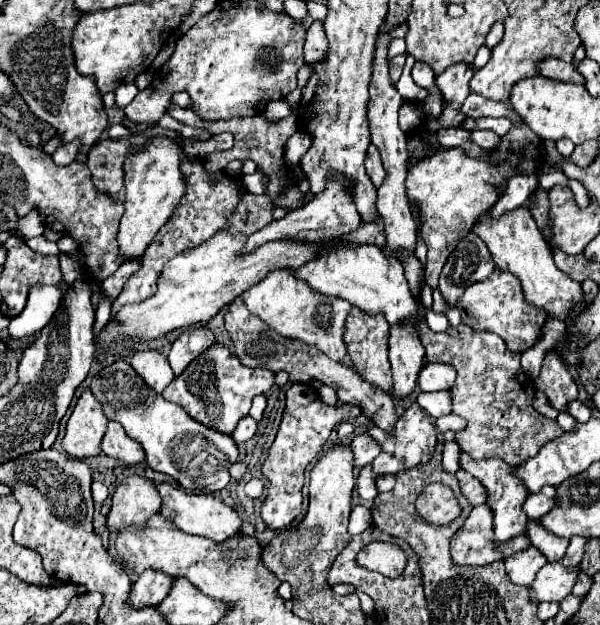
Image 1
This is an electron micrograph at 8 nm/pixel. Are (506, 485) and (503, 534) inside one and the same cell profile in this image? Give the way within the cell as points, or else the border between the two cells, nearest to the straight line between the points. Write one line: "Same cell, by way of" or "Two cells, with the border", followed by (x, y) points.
Same cell, by way of (504, 502), (502, 515)

